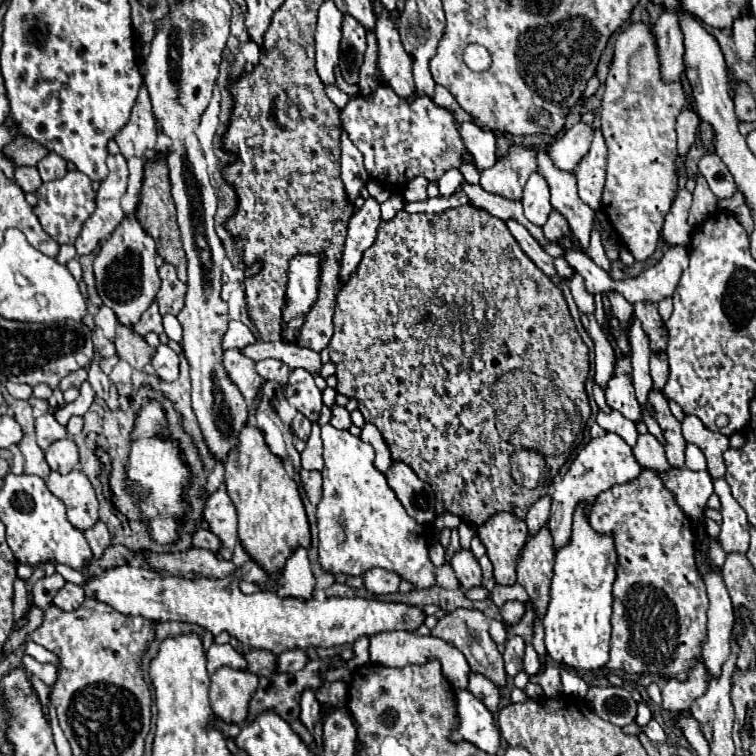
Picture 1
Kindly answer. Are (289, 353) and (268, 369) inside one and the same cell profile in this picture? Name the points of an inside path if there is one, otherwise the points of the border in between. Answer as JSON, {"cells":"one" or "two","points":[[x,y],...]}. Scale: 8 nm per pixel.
{"cells":"two","points":[[256,363],[259,360],[274,358],[277,360],[282,360],[287,366],[289,366],[290,369],[292,369]]}

